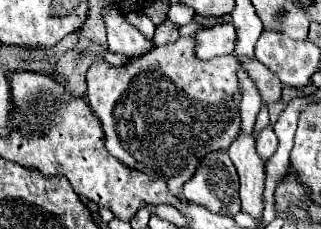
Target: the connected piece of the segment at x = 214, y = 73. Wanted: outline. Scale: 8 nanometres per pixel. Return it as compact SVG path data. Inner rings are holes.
M180 36L176 42L156 46L148 50L148 54L134 58L128 66L112 66L108 62L94 62L86 72L88 82L88 100L94 114L102 122L102 130L106 134L106 148L124 166L144 172L150 178L162 178L168 184L168 192L182 200L182 186L192 178L200 160L212 152L226 152L230 144L242 134L240 120L240 78L238 70L244 70L248 78L256 84L262 104L270 106L280 102L282 84L276 82L276 76L250 56L228 54L222 58L200 60L194 52L194 38Z

